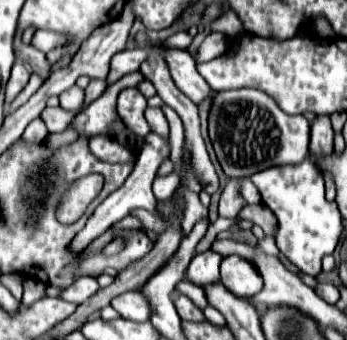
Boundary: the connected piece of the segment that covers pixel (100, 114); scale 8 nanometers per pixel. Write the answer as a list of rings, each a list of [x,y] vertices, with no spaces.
[[[132,72],[126,74],[122,80],[118,80],[106,89],[106,92],[94,100],[84,112],[80,112],[74,118],[74,126],[78,128],[80,136],[98,136],[98,134],[106,134],[108,128],[118,120],[116,110],[117,96],[122,88],[128,86],[138,86],[144,80],[141,72]]]

